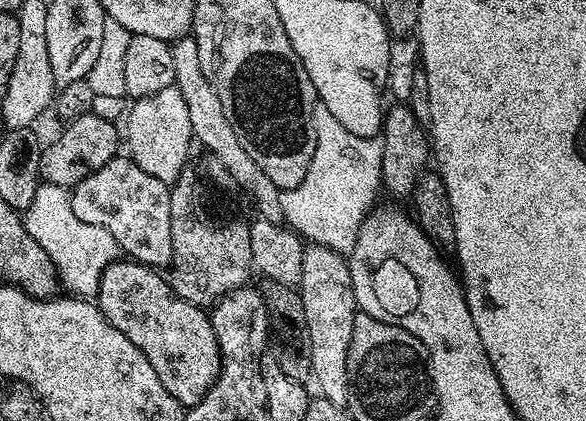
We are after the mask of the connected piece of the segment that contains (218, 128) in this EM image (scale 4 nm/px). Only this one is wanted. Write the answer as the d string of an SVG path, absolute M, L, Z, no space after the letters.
M182 37L172 44L173 60L175 61L175 77L173 82L183 93L184 102L187 104L188 116L191 119L191 129L193 139L206 147L208 154L214 159L222 159L231 174L235 177L237 186L241 188L246 196L253 198L253 203L257 206L256 214L262 219L280 224L285 218L281 208L282 191L277 188L275 181L251 161L247 149L239 145L239 137L235 137L235 129L231 129L231 121L227 121L227 113L223 113L223 104L219 102L219 97L215 89L211 89L211 81L207 81L207 76L203 74L203 68L199 66L199 45L191 37Z

